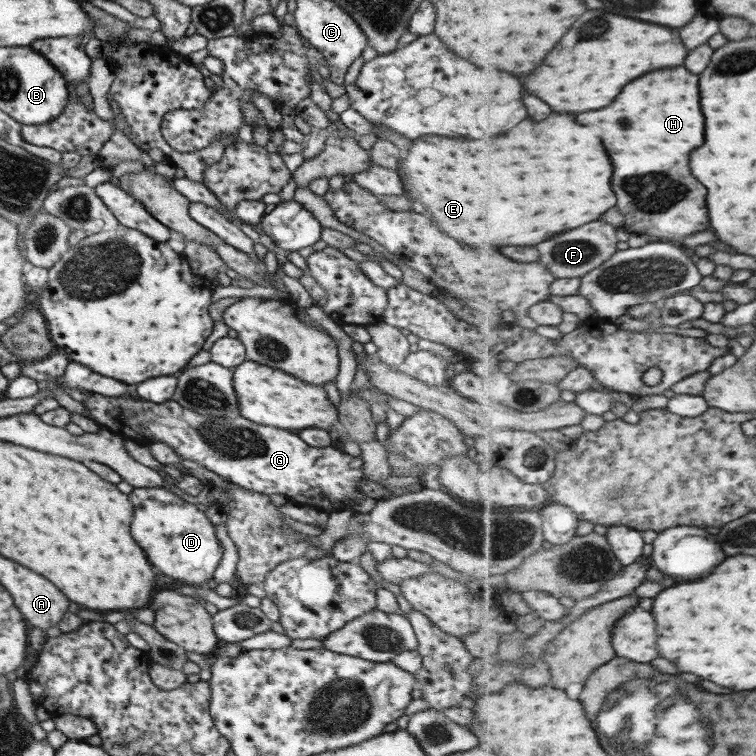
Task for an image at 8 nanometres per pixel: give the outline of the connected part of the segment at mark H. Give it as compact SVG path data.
M685 66L667 68L649 72L639 80L627 84L623 88L623 96L611 104L611 108L603 108L597 112L579 114L577 120L581 124L603 126L605 144L615 164L615 192L619 196L619 210L627 218L627 230L633 233L649 234L650 239L667 240L679 243L688 236L703 232L711 226L709 210L707 210L707 188L691 174L689 162L691 152L705 144L705 116L701 110L701 92L699 92L699 76L691 74Z

